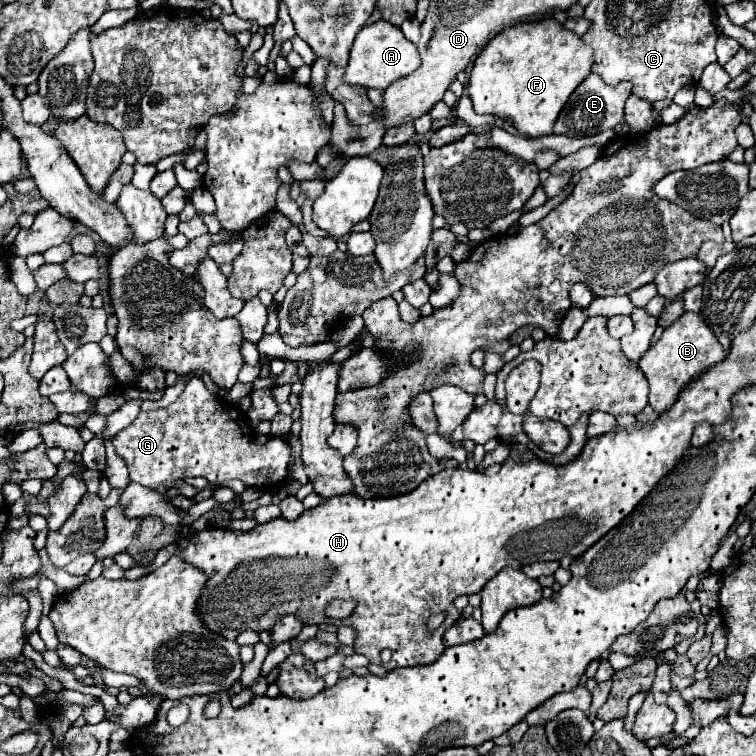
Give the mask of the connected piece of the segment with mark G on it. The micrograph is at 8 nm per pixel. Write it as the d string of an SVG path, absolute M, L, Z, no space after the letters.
M193 377L173 405L147 413L141 411L129 427L113 437L113 445L125 459L131 481L149 489L157 489L167 479L183 477L205 477L217 485L241 479L247 487L281 483L287 477L289 445L281 437L273 437L267 445L259 447L250 436L245 416L209 393L201 379Z

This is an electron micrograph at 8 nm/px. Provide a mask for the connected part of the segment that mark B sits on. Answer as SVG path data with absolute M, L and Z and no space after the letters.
M685 311L671 327L663 331L661 339L639 359L639 369L649 381L649 405L657 413L667 411L675 403L685 383L689 383L695 375L705 371L707 367L723 361L725 355L727 355L725 349L721 347L721 343L717 343L717 337L699 317L699 313Z

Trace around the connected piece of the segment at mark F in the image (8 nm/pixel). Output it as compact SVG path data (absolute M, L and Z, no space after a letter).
M555 19L521 23L507 27L487 43L473 63L467 93L477 113L509 121L513 129L529 137L549 135L569 95L591 73L591 65L589 45Z

